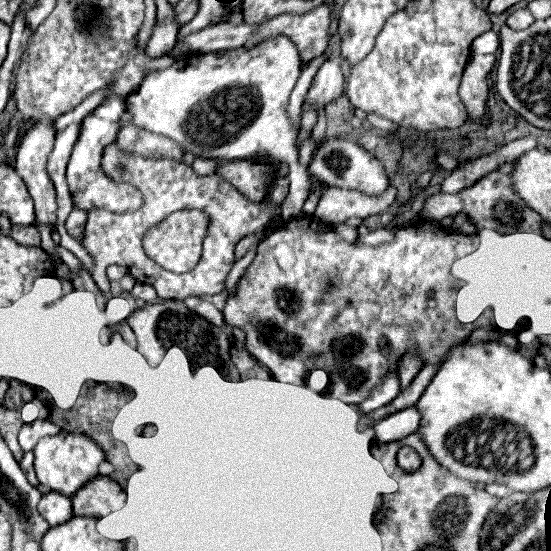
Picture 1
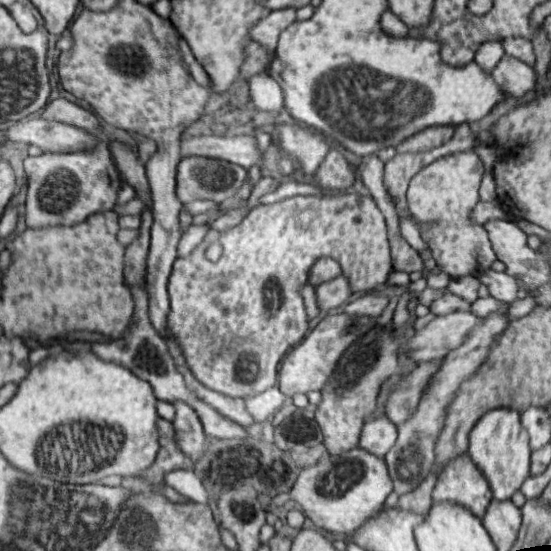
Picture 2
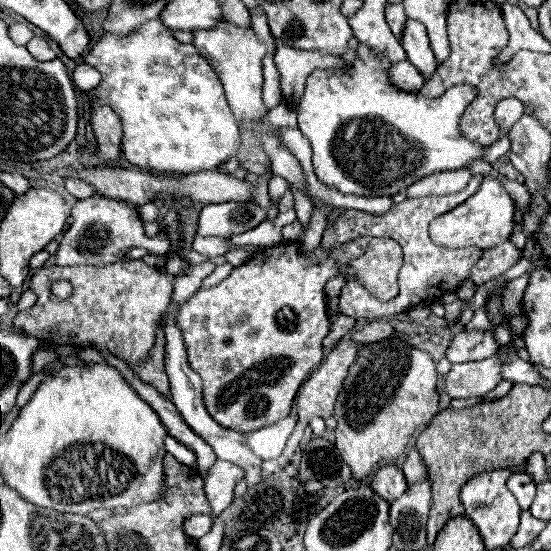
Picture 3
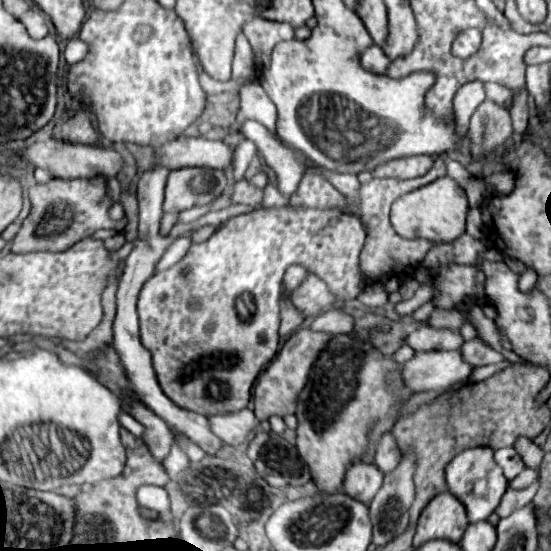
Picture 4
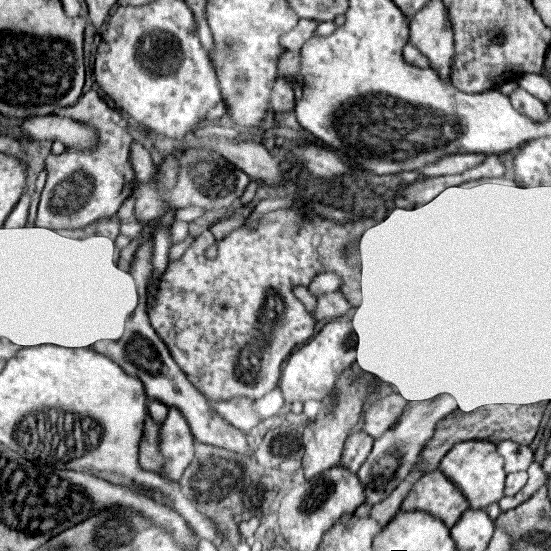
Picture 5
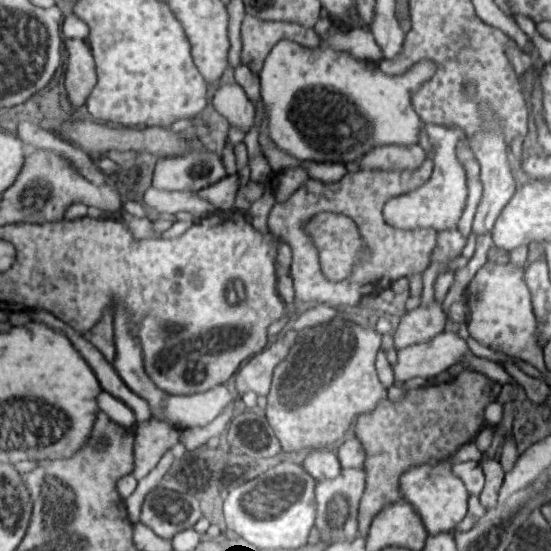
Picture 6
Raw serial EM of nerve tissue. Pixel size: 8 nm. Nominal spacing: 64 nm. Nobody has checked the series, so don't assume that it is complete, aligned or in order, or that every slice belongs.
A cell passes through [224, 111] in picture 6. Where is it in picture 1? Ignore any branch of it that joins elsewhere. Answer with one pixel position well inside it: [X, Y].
[327, 86]

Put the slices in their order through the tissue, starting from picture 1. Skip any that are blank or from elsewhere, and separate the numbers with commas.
1, 6, 3, 4, 2, 5

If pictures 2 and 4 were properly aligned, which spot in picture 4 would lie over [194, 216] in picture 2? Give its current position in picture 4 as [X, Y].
[172, 233]

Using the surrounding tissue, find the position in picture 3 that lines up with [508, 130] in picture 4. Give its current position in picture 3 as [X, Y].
[550, 141]

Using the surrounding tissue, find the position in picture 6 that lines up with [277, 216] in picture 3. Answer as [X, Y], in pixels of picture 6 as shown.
[231, 175]

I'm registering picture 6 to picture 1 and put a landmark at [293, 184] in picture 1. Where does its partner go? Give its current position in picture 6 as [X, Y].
[244, 186]

